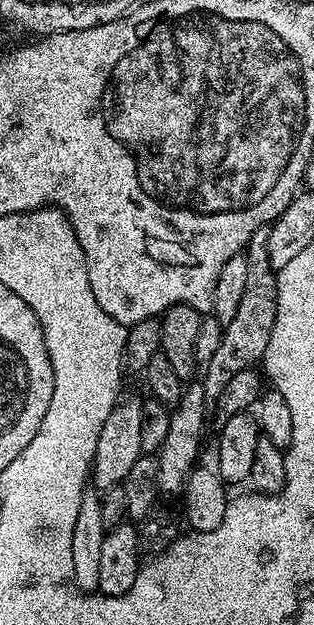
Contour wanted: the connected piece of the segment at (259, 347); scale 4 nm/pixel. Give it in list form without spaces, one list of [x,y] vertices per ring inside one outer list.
[[[269,229],[257,230],[246,245],[244,253],[248,260],[248,280],[244,287],[244,296],[240,299],[240,308],[236,308],[236,316],[225,323],[220,348],[216,348],[212,360],[205,363],[206,375],[201,375],[200,378],[207,399],[218,399],[220,392],[224,392],[228,380],[232,380],[236,372],[257,367],[266,354],[268,340],[272,340],[272,328],[276,324],[278,311],[278,276],[268,260],[269,236]]]

